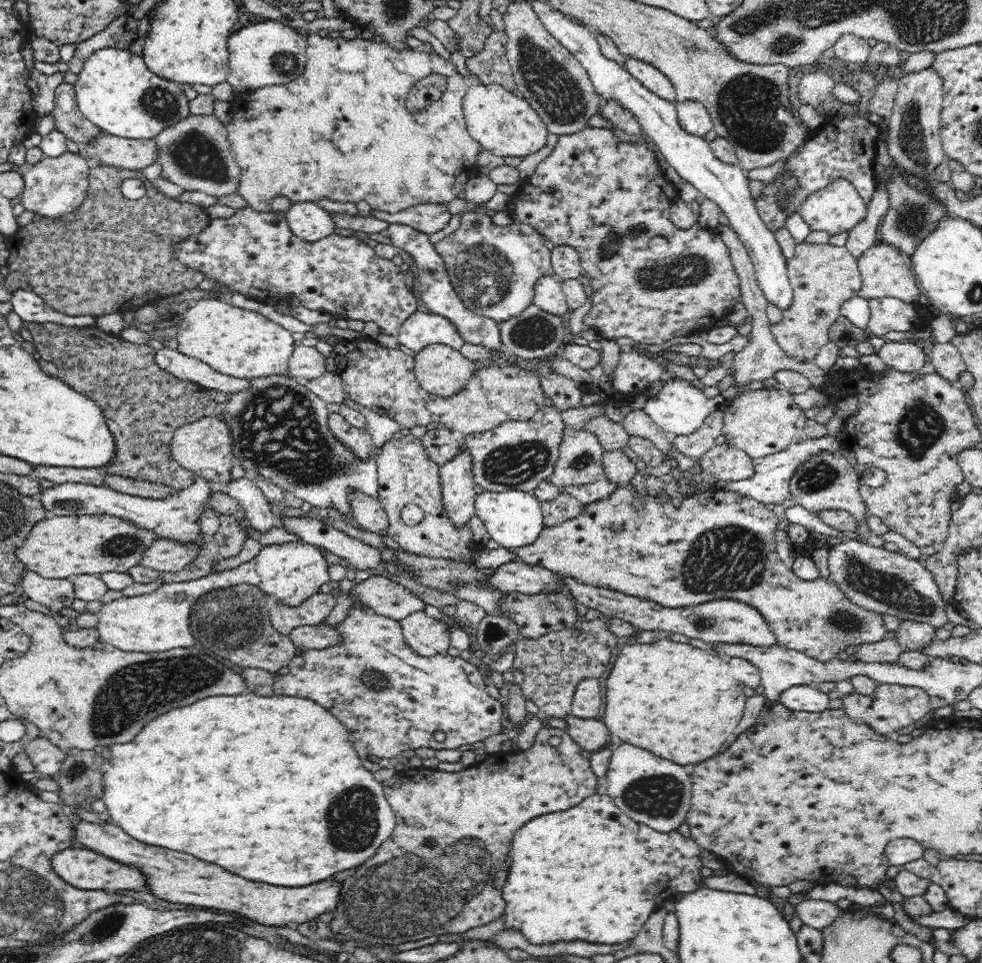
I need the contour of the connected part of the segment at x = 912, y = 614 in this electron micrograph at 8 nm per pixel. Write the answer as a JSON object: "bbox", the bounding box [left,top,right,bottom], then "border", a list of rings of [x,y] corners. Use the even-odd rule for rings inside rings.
{"bbox":[828,540,948,627],"border":[[[846,540],[830,549],[828,567],[830,577],[840,584],[840,589],[855,604],[866,607],[866,610],[897,616],[902,620],[930,623],[935,627],[948,622],[947,600],[922,561],[907,558],[900,551],[890,552],[884,547]]]}

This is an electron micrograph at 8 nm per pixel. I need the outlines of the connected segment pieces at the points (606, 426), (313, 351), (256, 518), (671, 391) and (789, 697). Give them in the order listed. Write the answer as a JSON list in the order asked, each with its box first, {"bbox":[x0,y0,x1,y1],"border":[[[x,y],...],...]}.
[{"bbox":[584,415,630,452],"border":[[[606,415],[592,417],[584,428],[598,436],[600,445],[606,451],[616,452],[616,450],[619,450],[619,452],[622,452],[630,442],[630,435],[626,432],[624,425],[610,421]]]},{"bbox":[288,346,326,382],"border":[[[295,346],[289,358],[288,369],[291,376],[306,382],[326,372],[326,359],[316,347]]]},{"bbox":[226,477,278,532],"border":[[[248,477],[234,478],[226,481],[226,492],[235,498],[250,519],[252,527],[256,527],[259,532],[266,532],[277,525],[278,521],[271,513],[267,498],[254,482]]]},{"bbox":[643,379,721,436],"border":[[[676,379],[666,383],[658,396],[648,398],[643,409],[662,430],[673,433],[674,436],[686,436],[696,432],[704,424],[704,420],[720,408],[721,403],[721,399],[707,398],[702,391],[688,385],[685,381]]]},{"bbox":[780,685,830,712],"border":[[[816,685],[792,686],[782,692],[780,704],[795,711],[824,712],[830,709],[830,697]]]}]

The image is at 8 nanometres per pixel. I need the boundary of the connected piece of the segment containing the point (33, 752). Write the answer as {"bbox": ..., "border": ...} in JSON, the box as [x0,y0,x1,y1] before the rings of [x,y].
{"bbox":[24,736,66,776],"border":[[[44,736],[31,740],[24,751],[31,760],[35,772],[41,776],[58,773],[66,758],[66,752],[59,746],[52,744],[51,740]]]}

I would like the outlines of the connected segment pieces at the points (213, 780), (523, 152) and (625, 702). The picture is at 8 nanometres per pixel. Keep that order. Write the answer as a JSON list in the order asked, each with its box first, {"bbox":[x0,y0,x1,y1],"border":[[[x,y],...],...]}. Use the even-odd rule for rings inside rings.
[{"bbox":[103,696,395,886],"border":[[[216,696],[196,702],[192,706],[172,710],[170,714],[160,716],[158,720],[144,726],[142,734],[134,738],[130,744],[112,744],[112,760],[107,760],[103,766],[104,786],[103,801],[108,806],[108,814],[112,816],[114,824],[128,832],[132,838],[140,840],[142,844],[160,846],[176,852],[186,852],[196,856],[198,860],[218,864],[232,874],[238,874],[248,880],[266,882],[274,886],[308,886],[320,882],[318,878],[330,878],[336,872],[354,868],[366,862],[378,846],[382,846],[392,834],[395,827],[393,808],[385,797],[383,786],[374,779],[374,775],[360,766],[360,760],[354,752],[354,746],[348,740],[348,730],[340,721],[317,702],[296,696]]]},{"bbox":[462,83,548,156],"border":[[[497,83],[472,84],[462,101],[463,114],[470,136],[484,150],[496,156],[527,156],[546,144],[548,130],[528,101],[518,94],[506,91]]]},{"bbox":[604,639,747,766],"border":[[[660,639],[649,644],[638,645],[632,640],[624,641],[624,648],[620,648],[619,654],[622,654],[620,658],[617,658],[616,668],[610,676],[610,680],[606,682],[606,710],[604,710],[604,724],[608,726],[610,734],[616,734],[618,738],[622,738],[624,742],[632,744],[632,746],[638,746],[638,748],[644,748],[644,750],[650,750],[654,756],[660,756],[660,758],[666,758],[666,760],[672,760],[676,764],[682,764],[682,766],[696,766],[712,758],[716,754],[720,753],[720,748],[724,746],[724,742],[728,742],[732,738],[732,732],[736,730],[736,726],[740,724],[742,716],[744,716],[744,704],[746,704],[747,697],[742,692],[742,686],[740,682],[736,682],[732,676],[730,676],[730,666],[718,655],[710,652],[710,650],[702,650],[696,648],[688,643],[673,642],[670,639]]]}]

